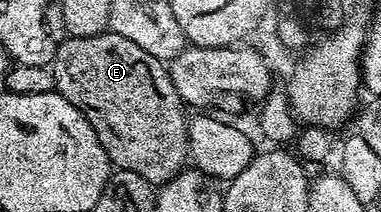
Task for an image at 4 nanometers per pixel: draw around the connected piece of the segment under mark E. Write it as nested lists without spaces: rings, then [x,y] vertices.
[[[105,32],[94,36],[65,37],[50,69],[56,81],[55,93],[70,100],[70,104],[86,116],[90,128],[94,128],[94,136],[98,136],[98,144],[102,144],[108,161],[115,169],[138,172],[138,176],[154,188],[178,177],[185,169],[189,161],[189,119],[184,118],[186,106],[175,91],[168,67],[161,59],[150,56],[150,52],[142,52],[142,48],[138,48],[134,40],[126,40],[126,36]]]

